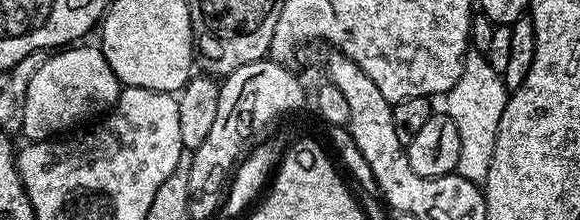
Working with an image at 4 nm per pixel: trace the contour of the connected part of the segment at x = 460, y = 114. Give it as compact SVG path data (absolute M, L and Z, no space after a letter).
M476 52L466 54L459 80L455 80L455 84L443 98L444 113L449 114L451 120L455 120L455 128L459 128L459 164L456 173L478 184L484 183L491 168L499 120L510 96L502 71L498 67L496 70L489 60L486 55Z

